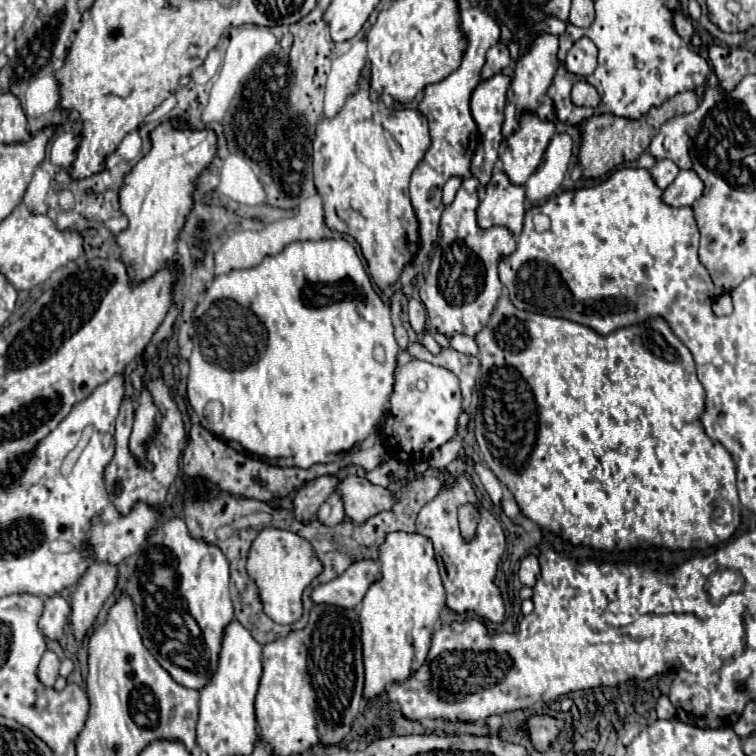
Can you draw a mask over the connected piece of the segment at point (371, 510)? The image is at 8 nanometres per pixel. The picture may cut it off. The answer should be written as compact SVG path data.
M364 476L344 478L338 492L344 498L346 516L356 524L364 524L368 518L390 510L396 502L396 496L388 488L374 486Z

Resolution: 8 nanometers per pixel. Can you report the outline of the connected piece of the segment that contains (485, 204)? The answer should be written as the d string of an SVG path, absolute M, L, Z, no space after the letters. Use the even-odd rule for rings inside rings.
M496 172L486 186L486 194L476 210L478 226L504 226L514 236L520 236L524 222L524 190L514 186L504 172Z

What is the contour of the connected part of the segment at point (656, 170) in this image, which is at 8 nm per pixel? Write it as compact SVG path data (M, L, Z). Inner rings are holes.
M658 160L658 162L654 164L654 168L650 170L654 182L656 182L658 188L662 188L662 190L672 184L672 180L678 176L678 172L680 172L680 168L678 168L672 160Z

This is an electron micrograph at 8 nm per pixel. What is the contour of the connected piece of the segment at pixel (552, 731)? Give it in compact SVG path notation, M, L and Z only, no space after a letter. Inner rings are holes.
M532 714L524 722L522 728L528 732L532 746L538 752L546 752L552 746L552 742L560 736L560 732L564 728L564 720L558 720L558 718L552 718L552 716Z

